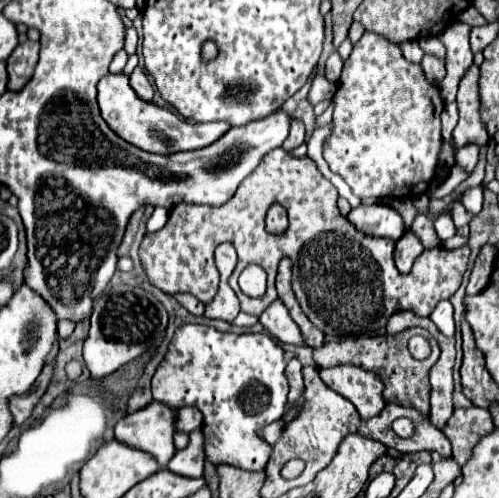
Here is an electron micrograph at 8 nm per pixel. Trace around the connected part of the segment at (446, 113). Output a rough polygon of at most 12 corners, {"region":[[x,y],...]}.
{"region":[[447,104],[443,120],[443,138],[453,146],[453,128],[459,118],[457,106]]}

